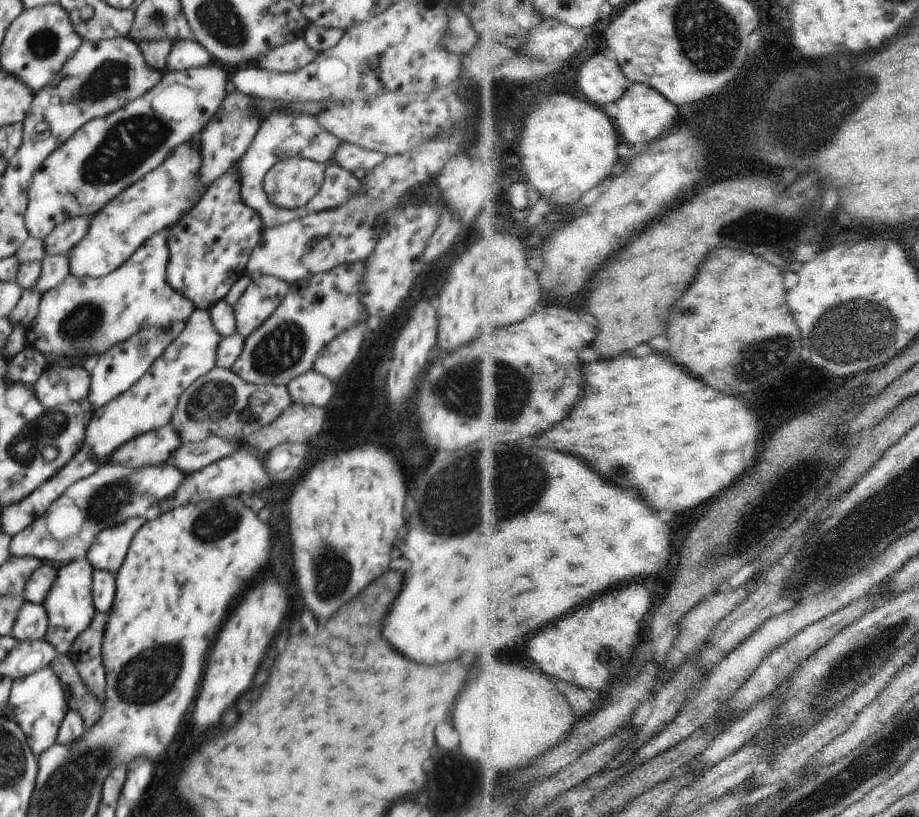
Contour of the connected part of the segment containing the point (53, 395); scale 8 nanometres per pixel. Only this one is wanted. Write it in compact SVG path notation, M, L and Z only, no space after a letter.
M49 364L35 382L34 393L46 408L84 402L90 394L90 371L83 366Z

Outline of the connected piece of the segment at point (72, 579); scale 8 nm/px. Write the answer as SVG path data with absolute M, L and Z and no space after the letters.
M82 558L68 562L57 570L54 584L42 602L48 615L48 630L46 630L45 639L58 653L69 651L70 644L76 640L76 636L80 632L84 632L90 626L93 616L97 612L93 604L92 572L94 572L94 568L88 559Z

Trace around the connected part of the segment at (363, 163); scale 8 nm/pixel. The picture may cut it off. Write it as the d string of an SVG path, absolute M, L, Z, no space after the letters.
M340 142L338 150L334 152L334 164L342 165L342 168L354 172L362 168L366 173L378 164L384 162L385 156L365 148L360 148L357 144Z

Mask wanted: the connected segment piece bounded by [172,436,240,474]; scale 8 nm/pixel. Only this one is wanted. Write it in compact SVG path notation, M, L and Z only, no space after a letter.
M211 436L206 444L202 442L186 442L174 452L172 466L180 468L184 474L190 474L200 468L206 468L224 456L234 454L240 448L240 439L226 440L219 436Z

